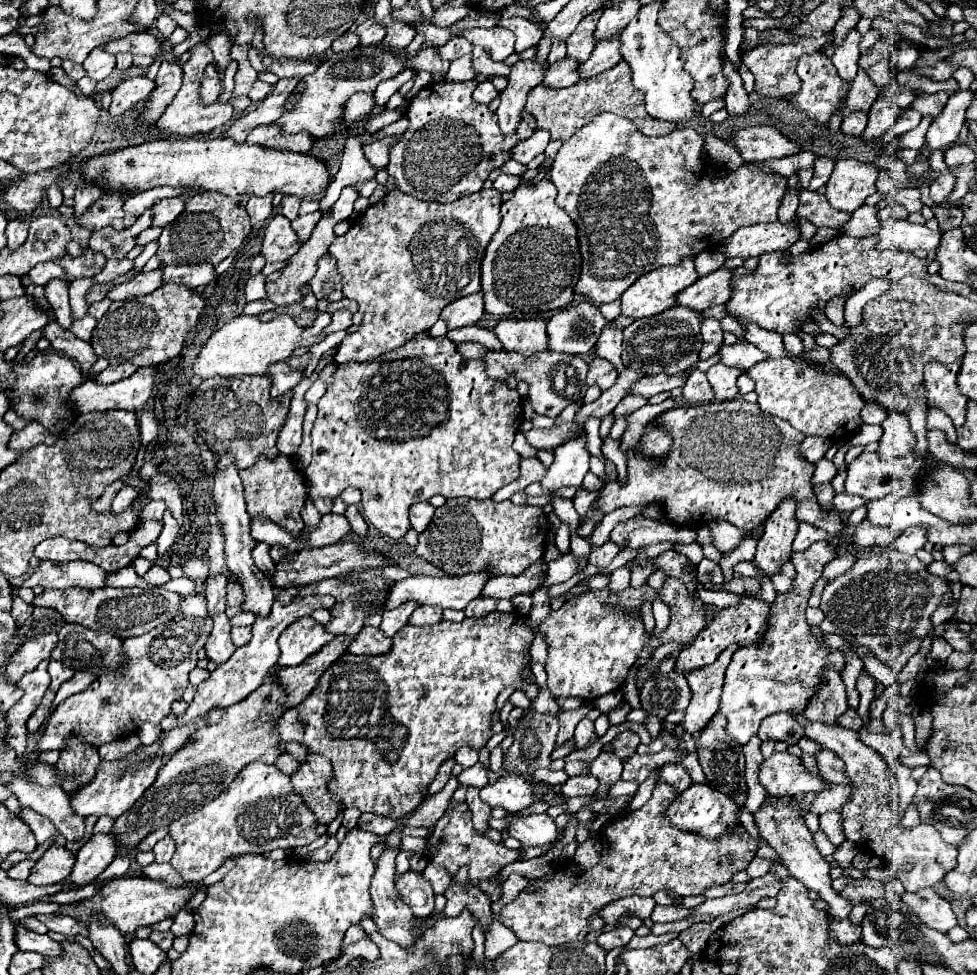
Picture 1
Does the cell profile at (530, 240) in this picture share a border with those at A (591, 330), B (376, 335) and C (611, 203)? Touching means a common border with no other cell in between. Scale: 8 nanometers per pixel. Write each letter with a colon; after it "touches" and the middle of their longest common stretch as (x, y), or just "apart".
A: touches (564, 306)
B: touches (487, 245)
C: touches (575, 228)

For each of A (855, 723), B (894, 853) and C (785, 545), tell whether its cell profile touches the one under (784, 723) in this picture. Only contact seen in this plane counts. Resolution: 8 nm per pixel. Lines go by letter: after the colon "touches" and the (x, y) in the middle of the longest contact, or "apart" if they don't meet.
A: apart
B: touches (797, 722)
C: apart

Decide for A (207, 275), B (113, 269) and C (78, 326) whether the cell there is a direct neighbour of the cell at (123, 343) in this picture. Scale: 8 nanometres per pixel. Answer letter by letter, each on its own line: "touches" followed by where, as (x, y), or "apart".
A: touches (181, 284)
B: apart
C: touches (92, 330)

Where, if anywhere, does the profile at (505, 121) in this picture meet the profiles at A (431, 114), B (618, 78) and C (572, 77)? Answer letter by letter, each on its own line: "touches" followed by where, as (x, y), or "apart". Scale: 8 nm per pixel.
A: touches (515, 129)
B: touches (527, 95)
C: touches (543, 73)

